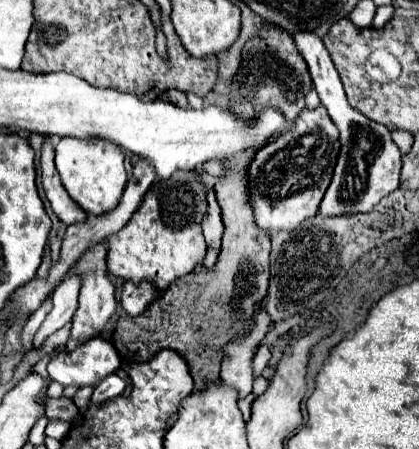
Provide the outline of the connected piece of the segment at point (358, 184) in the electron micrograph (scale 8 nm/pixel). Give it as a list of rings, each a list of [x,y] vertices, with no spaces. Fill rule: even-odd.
[[[305,31],[293,35],[303,59],[309,65],[313,87],[321,97],[321,103],[327,107],[329,117],[339,129],[339,157],[333,169],[333,179],[329,189],[325,191],[325,197],[319,205],[319,215],[335,217],[335,215],[351,215],[351,213],[367,213],[371,211],[383,195],[389,195],[399,187],[399,171],[401,171],[401,157],[403,153],[393,143],[391,133],[385,125],[375,123],[361,115],[357,109],[353,109],[345,97],[343,83],[339,79],[339,73],[323,45],[323,41],[313,39],[305,43]]]

